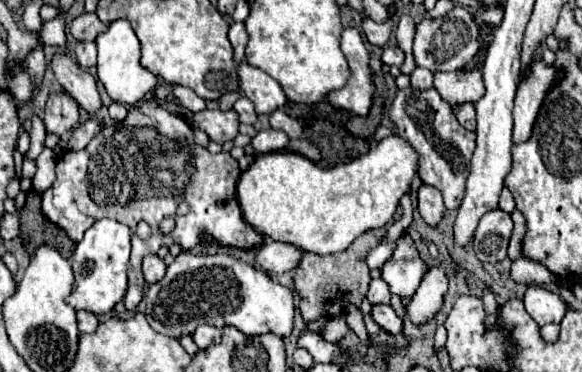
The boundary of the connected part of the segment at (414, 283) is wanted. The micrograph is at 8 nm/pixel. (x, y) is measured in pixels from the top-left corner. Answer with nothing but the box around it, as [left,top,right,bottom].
[380,235,428,297]

